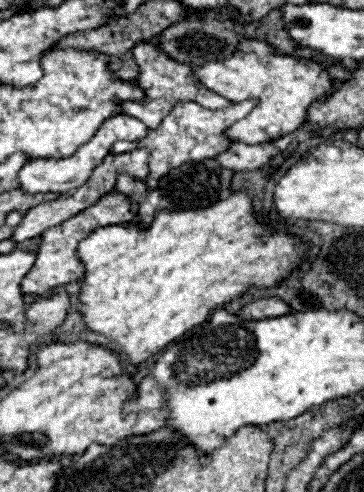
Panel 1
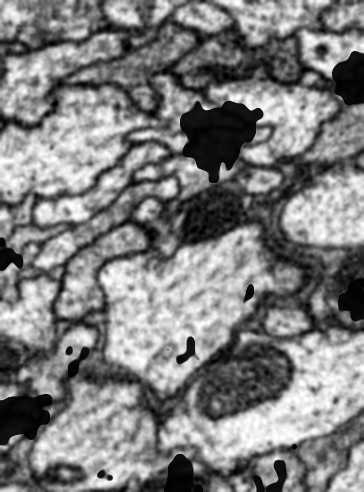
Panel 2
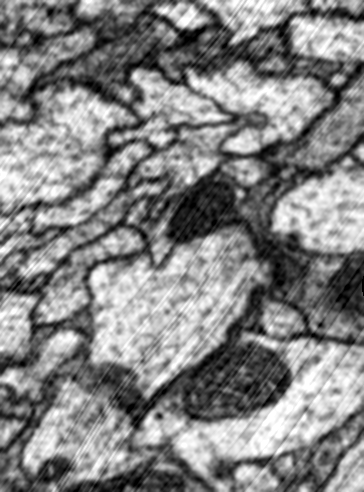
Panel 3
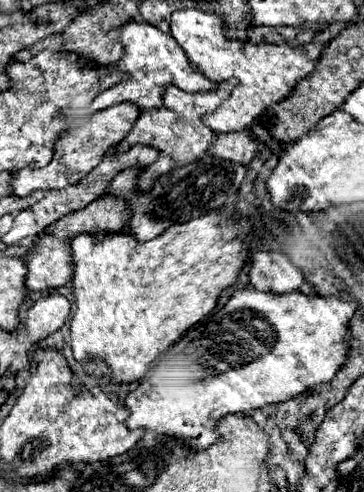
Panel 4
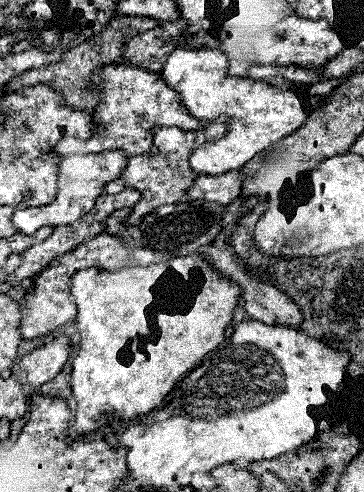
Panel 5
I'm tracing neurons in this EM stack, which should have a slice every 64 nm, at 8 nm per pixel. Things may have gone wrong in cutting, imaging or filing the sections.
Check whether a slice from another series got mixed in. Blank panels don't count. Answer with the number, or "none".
none

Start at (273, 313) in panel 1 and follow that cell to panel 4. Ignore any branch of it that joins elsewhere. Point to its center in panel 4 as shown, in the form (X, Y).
(272, 273)

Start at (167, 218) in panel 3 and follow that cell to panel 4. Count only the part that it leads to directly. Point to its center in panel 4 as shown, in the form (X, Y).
(204, 187)

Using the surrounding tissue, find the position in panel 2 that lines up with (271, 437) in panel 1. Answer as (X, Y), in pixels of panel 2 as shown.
(315, 452)

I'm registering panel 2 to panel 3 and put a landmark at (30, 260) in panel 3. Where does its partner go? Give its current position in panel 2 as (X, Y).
(36, 255)

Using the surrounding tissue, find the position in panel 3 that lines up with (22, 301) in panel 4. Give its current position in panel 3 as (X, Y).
(23, 340)

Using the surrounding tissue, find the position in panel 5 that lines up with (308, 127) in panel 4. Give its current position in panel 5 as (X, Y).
(321, 166)

